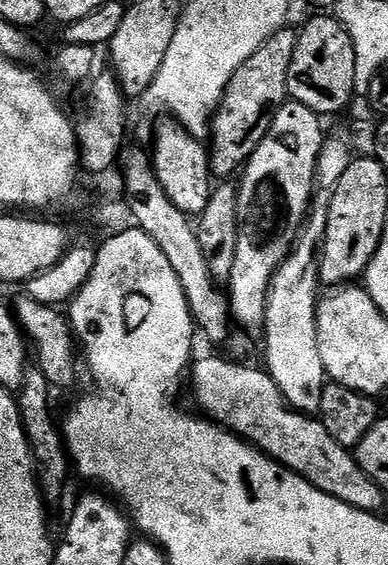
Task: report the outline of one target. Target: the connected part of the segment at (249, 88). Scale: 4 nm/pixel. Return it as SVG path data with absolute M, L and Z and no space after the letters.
M289 29L276 30L239 67L235 76L231 76L217 111L213 113L211 129L207 135L207 161L210 175L214 179L232 179L244 167L255 148L259 148L267 136L279 108L287 101L287 68L291 68L291 56L295 52L298 36L296 29Z

